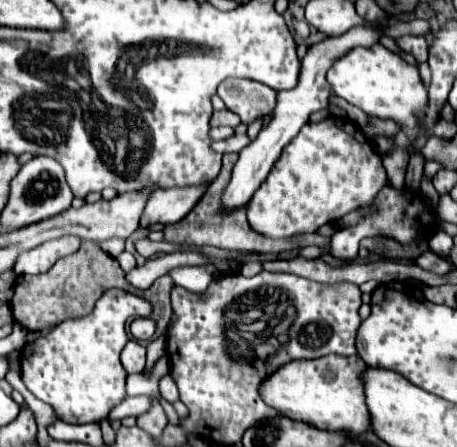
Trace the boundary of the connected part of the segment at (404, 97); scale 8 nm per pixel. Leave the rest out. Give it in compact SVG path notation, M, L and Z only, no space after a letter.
M374 44L372 48L358 46L350 50L330 68L328 82L332 84L332 92L348 104L354 104L368 116L394 120L400 128L414 128L424 118L428 108L428 90L420 78L418 66L408 64L382 44Z

